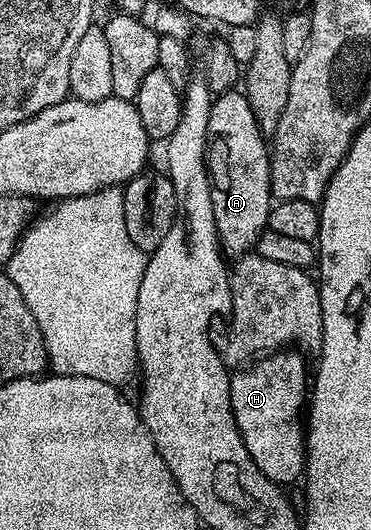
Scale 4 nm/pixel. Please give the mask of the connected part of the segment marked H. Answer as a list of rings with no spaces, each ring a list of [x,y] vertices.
[[[281,348],[255,359],[247,368],[237,369],[230,377],[230,408],[234,412],[234,420],[236,421],[238,432],[242,436],[242,444],[246,444],[246,452],[250,452],[250,460],[254,460],[254,464],[258,464],[258,472],[262,472],[262,476],[266,476],[270,481],[277,484],[285,484],[284,482],[299,483],[304,472],[306,461],[306,426],[302,421],[302,411],[305,409],[306,399],[310,394],[310,366],[304,363],[303,357],[305,358],[305,355],[299,349]]]

